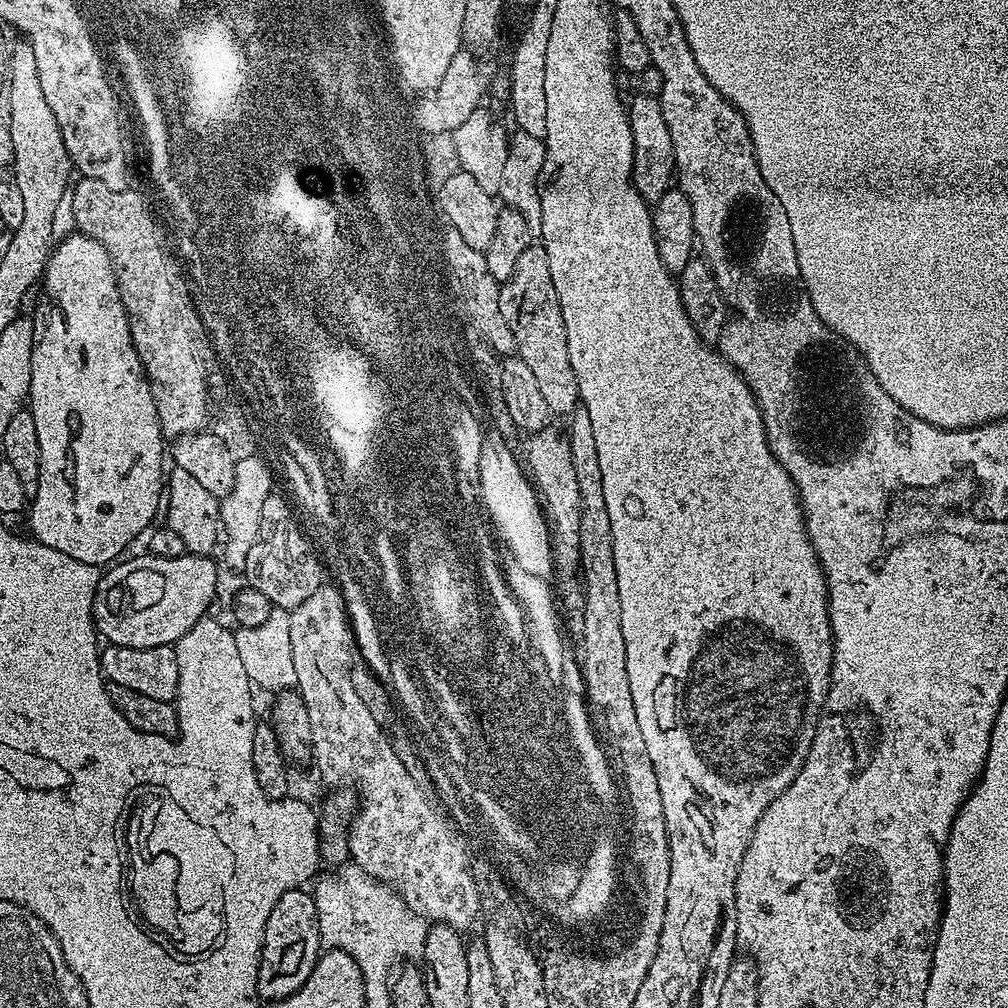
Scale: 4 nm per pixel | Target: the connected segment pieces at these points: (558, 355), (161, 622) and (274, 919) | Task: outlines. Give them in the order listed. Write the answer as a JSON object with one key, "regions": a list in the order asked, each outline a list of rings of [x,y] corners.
{"regions":[[[[533,242],[529,248],[522,250],[518,262],[514,262],[514,274],[510,274],[510,278],[503,281],[500,286],[500,309],[502,318],[506,318],[506,326],[510,326],[510,334],[514,334],[515,355],[519,356],[522,362],[526,362],[526,366],[530,366],[534,379],[538,381],[538,391],[541,392],[549,413],[553,417],[571,417],[572,411],[580,404],[580,391],[574,366],[570,366],[566,322],[562,322],[562,306],[554,290],[554,278],[550,278],[550,258],[546,258],[543,243]]],[[[189,552],[172,559],[143,555],[115,563],[97,581],[93,620],[97,633],[108,644],[131,649],[175,645],[205,617],[216,594],[218,570],[211,557]]],[[[299,887],[282,894],[274,910],[270,910],[270,918],[266,918],[266,930],[260,947],[258,994],[261,1001],[284,1000],[299,992],[302,982],[310,978],[321,951],[320,927],[311,891]]]]}

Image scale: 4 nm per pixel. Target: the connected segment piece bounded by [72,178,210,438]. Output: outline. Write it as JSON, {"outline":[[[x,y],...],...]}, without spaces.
{"outline":[[[87,178],[77,179],[72,186],[74,188],[74,222],[76,223],[76,228],[83,235],[98,241],[106,250],[106,254],[110,254],[110,262],[118,282],[122,306],[128,315],[132,345],[136,353],[143,356],[144,362],[148,366],[148,373],[153,379],[156,404],[159,404],[156,413],[158,414],[160,429],[164,431],[165,437],[168,438],[185,436],[186,434],[201,431],[210,420],[210,398],[204,395],[204,364],[200,364],[200,328],[196,328],[196,320],[192,320],[192,312],[188,312],[188,300],[184,300],[184,288],[180,288],[180,280],[176,280],[176,272],[172,272],[172,264],[168,264],[168,256],[164,256],[164,248],[160,248],[160,240],[156,240],[156,228],[152,228],[152,220],[149,220],[148,213],[144,212],[144,207],[140,200],[136,200],[136,196],[130,191],[110,190],[110,186],[106,186],[106,182],[98,182]]]}

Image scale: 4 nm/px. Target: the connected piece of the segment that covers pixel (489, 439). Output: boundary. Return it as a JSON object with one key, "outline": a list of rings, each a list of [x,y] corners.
{"outline":[[[494,423],[484,429],[483,443],[488,444],[488,452],[484,452],[484,496],[488,496],[488,508],[492,508],[492,516],[496,516],[496,524],[501,526],[498,540],[504,548],[508,547],[507,555],[527,573],[548,582],[554,573],[554,561],[549,555],[552,551],[552,533],[548,530],[548,521],[544,519],[540,497],[532,487],[532,481],[526,475],[517,453],[515,456],[508,449],[500,428],[499,423]]]}

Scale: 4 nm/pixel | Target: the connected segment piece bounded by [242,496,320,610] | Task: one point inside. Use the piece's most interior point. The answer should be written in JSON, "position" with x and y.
{"position":[278,565]}

